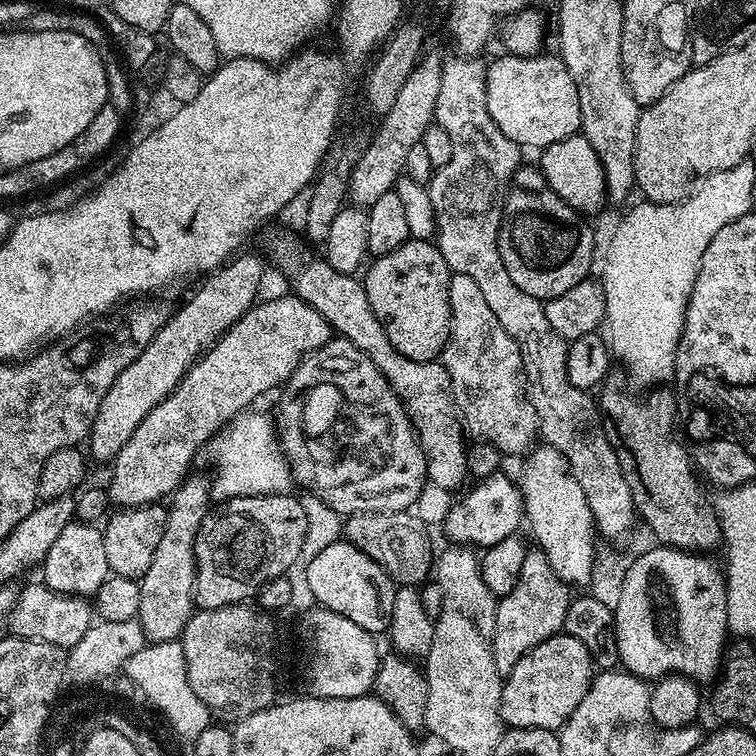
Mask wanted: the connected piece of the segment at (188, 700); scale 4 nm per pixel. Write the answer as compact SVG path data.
M179 639L145 643L138 654L130 654L122 672L127 678L136 677L137 683L152 696L152 700L156 700L156 704L160 704L168 712L180 732L185 732L188 736L202 734L202 730L213 723L214 717L208 711L206 702L202 702L202 698L198 698L198 694L194 692L194 686L190 686L190 678L186 674L186 658L182 654Z

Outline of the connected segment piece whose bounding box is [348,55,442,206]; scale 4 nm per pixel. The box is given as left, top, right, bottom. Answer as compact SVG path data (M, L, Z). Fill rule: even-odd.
M425 55L410 78L402 82L402 90L398 90L394 106L390 106L385 116L379 117L380 125L377 126L376 133L371 133L368 145L364 147L364 153L358 158L348 180L348 196L353 205L367 206L378 202L378 198L393 191L397 180L405 175L404 167L410 149L423 141L426 130L436 118L441 67L441 57Z

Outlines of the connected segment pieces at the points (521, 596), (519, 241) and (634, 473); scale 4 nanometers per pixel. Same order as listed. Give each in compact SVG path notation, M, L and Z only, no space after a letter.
M530 550L526 554L526 562L522 562L518 586L514 586L510 594L499 597L496 605L492 653L501 677L508 676L510 670L518 666L518 658L534 650L538 642L546 642L546 638L557 635L563 629L570 599L568 592L570 592L569 585L563 584L558 574L554 574L546 554L539 550Z
M521 166L510 181L516 192L509 191L504 198L504 217L500 223L500 257L510 274L514 286L520 287L535 300L546 301L558 298L558 294L566 294L578 282L589 279L592 268L592 251L596 248L596 236L587 224L585 217L576 212L569 204L562 202L554 190L544 180L539 167Z
M612 378L599 389L598 403L605 419L604 429L616 451L620 469L626 478L626 486L630 486L636 515L642 524L644 520L645 526L660 539L657 541L661 545L677 548L683 552L712 554L712 551L722 544L720 517L716 515L715 503L710 496L708 500L707 494L704 493L705 485L690 459L689 449L683 443L680 445L671 436L672 423L677 423L678 420L677 397L664 386L657 387L647 394L632 392L627 392L615 378Z

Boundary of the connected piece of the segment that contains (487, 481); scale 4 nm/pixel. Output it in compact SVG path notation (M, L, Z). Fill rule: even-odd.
M503 471L481 479L465 494L464 500L457 499L446 514L442 531L449 536L456 546L471 546L483 550L502 542L502 538L510 538L521 531L524 520L524 499L520 493L519 483Z

